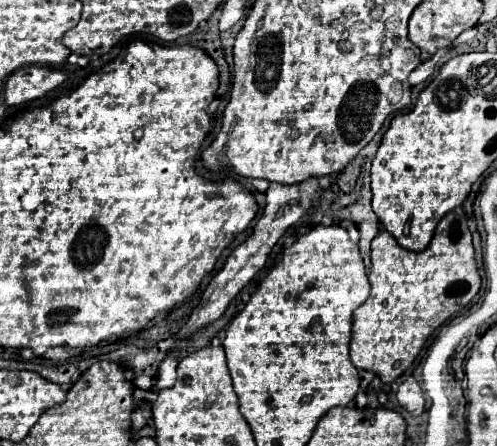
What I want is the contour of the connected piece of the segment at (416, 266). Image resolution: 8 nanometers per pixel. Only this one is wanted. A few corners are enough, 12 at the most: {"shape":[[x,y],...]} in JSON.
{"shape":[[467,217],[413,253],[381,229],[351,361],[395,381],[479,293]]}

